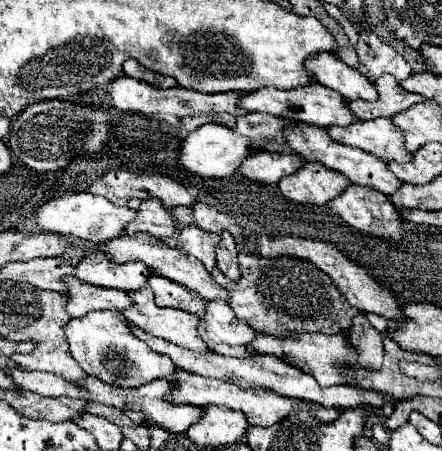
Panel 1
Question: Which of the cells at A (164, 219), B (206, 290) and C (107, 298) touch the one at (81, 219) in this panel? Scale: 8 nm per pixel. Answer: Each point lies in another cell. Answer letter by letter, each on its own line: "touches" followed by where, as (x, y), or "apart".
A: touches (130, 222)
B: touches (103, 241)
C: apart

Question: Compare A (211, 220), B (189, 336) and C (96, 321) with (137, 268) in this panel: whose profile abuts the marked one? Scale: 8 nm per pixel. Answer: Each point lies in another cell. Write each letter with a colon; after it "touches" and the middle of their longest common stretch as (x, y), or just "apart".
A: apart
B: touches (137, 289)
C: apart

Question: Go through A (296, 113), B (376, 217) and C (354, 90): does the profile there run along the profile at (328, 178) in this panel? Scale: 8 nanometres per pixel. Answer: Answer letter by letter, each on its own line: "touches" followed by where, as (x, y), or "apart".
A: apart
B: touches (338, 194)
C: apart

